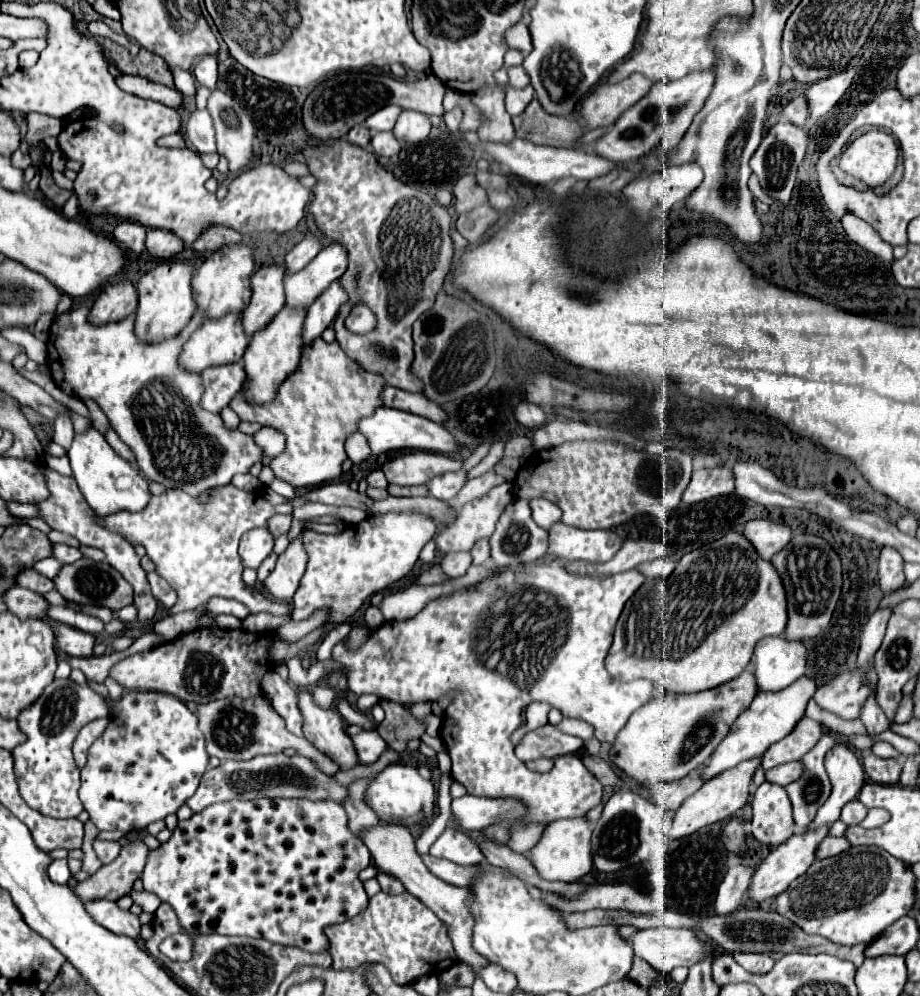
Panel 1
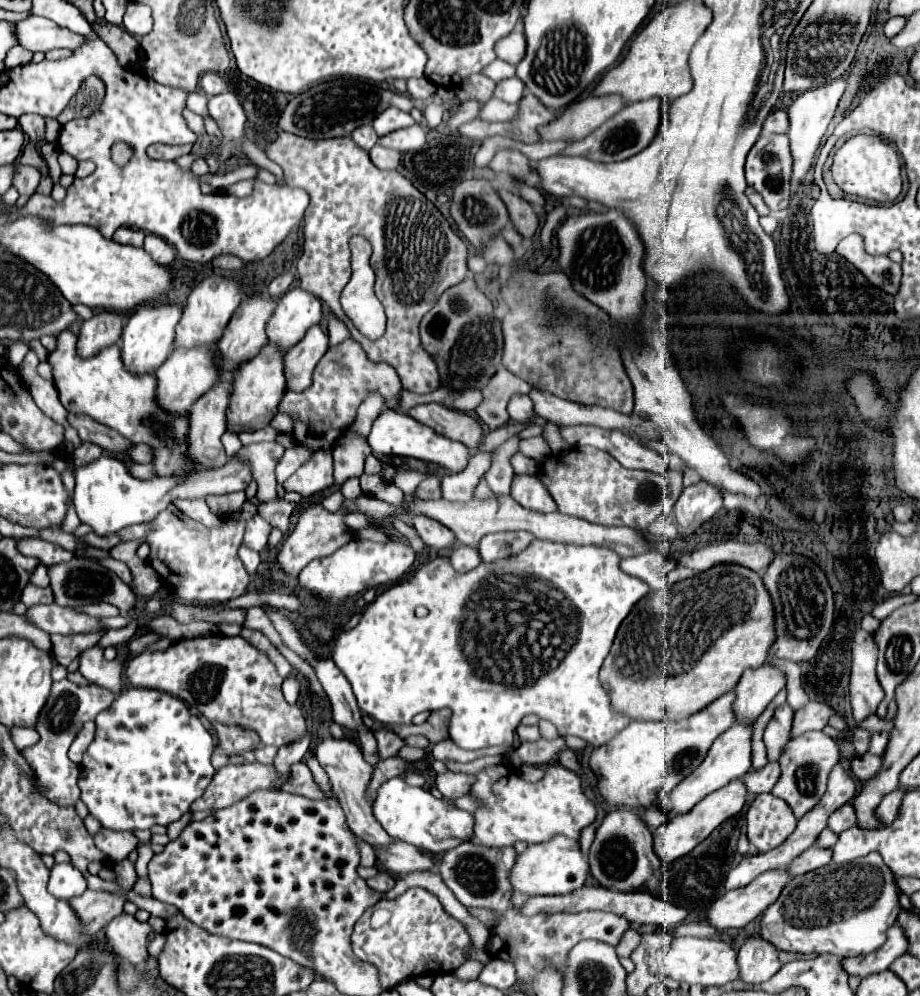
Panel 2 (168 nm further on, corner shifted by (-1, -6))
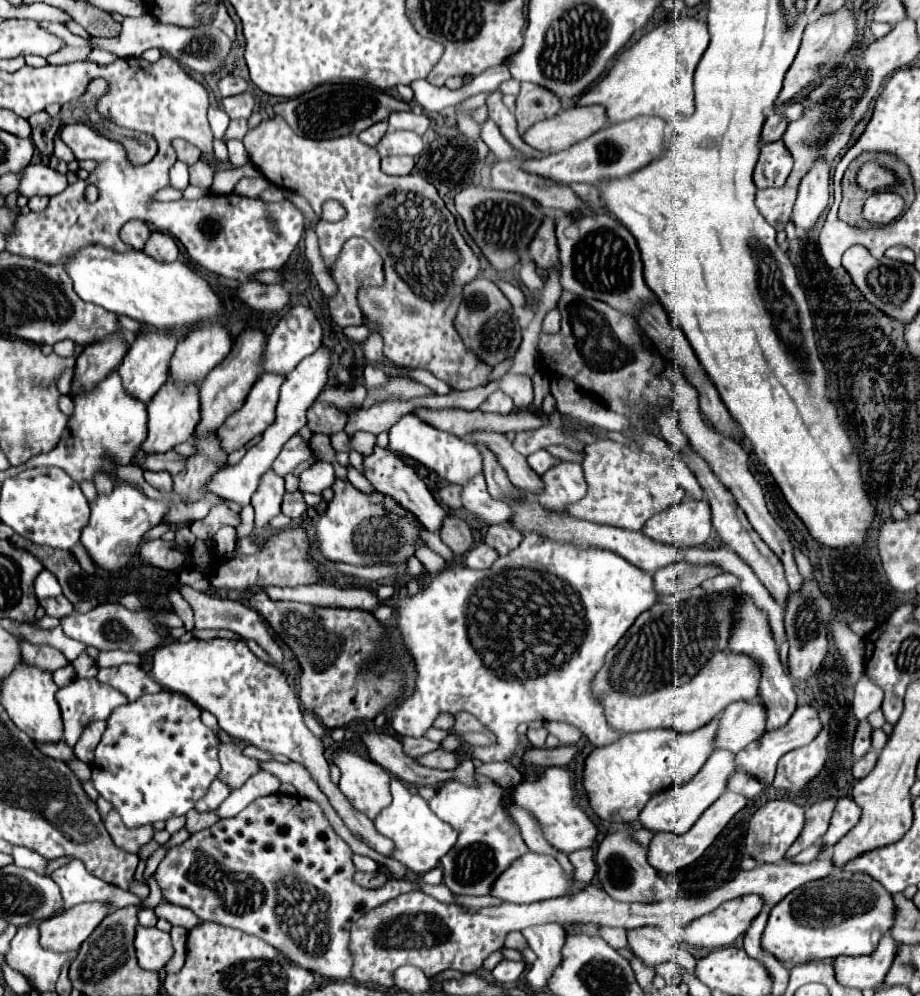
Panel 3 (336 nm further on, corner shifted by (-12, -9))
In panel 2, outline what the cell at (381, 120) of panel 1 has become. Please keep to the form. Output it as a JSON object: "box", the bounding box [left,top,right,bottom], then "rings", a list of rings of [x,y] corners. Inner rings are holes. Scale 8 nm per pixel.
{"box":[372,108,414,136],"rings":[[[388,108],[388,110],[384,110],[374,122],[372,122],[372,126],[374,126],[374,130],[376,130],[376,134],[378,136],[384,136],[384,134],[390,134],[390,132],[394,132],[394,130],[400,130],[400,128],[408,128],[408,126],[412,126],[414,124],[414,118],[408,114],[408,112],[402,112],[402,110],[398,110],[398,108]]]}

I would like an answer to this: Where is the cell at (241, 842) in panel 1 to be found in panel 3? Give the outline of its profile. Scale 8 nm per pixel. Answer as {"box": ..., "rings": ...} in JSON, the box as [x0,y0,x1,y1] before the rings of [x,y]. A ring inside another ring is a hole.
{"box":[157,793,453,979],"rings":[[[277,793],[277,795],[267,795],[267,797],[259,797],[255,799],[253,803],[249,803],[239,815],[231,817],[231,819],[221,819],[219,823],[215,823],[213,827],[209,829],[203,829],[203,831],[197,831],[195,835],[191,835],[185,843],[181,845],[175,845],[167,851],[167,857],[159,863],[157,867],[157,881],[161,885],[161,891],[163,891],[163,899],[173,903],[173,905],[181,905],[181,907],[187,907],[191,909],[199,919],[203,921],[213,921],[213,923],[221,923],[221,925],[229,925],[229,927],[235,927],[235,929],[241,929],[245,933],[251,933],[251,935],[257,935],[261,939],[265,939],[269,945],[273,945],[275,949],[279,949],[285,957],[289,957],[291,961],[295,961],[297,965],[313,971],[313,973],[319,973],[323,977],[329,977],[329,979],[351,979],[351,953],[349,953],[349,929],[351,925],[363,917],[367,911],[383,905],[385,901],[391,901],[393,897],[401,895],[401,893],[407,893],[407,891],[415,891],[415,887],[419,887],[423,893],[427,895],[433,895],[435,899],[439,901],[445,901],[445,903],[453,903],[453,893],[447,889],[447,885],[427,885],[423,881],[399,881],[399,879],[393,879],[393,883],[385,883],[383,887],[379,889],[365,889],[361,885],[357,885],[353,881],[353,873],[355,873],[355,865],[351,861],[351,847],[333,831],[333,827],[329,825],[329,821],[325,819],[323,811],[319,809],[319,805],[315,805],[311,799],[305,799],[305,797],[299,797],[299,795],[283,795],[283,793]]]}

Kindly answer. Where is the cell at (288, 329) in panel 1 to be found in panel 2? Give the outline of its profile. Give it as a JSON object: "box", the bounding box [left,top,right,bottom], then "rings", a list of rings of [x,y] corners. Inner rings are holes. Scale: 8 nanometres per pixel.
{"box":[228,344,286,432],"rings":[[[266,344],[262,350],[250,358],[248,362],[240,364],[232,374],[232,396],[228,408],[228,430],[244,432],[244,430],[258,430],[266,428],[268,422],[276,416],[278,404],[286,394],[286,378],[284,378],[284,352],[280,346]]]}

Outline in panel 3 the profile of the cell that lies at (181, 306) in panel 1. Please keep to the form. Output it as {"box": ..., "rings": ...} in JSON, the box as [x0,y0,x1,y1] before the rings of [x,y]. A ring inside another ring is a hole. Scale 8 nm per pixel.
{"box":[117,331,177,403],"rings":[[[165,331],[139,333],[135,341],[129,345],[129,351],[123,357],[121,365],[117,367],[123,389],[131,397],[147,403],[159,391],[159,387],[167,381],[167,365],[169,365],[169,357],[173,355],[175,347],[177,347],[177,337],[173,333],[165,333]]]}

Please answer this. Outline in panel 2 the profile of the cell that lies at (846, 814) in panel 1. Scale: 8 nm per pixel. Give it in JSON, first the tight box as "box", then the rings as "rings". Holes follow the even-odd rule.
{"box":[828,804,856,834],"rings":[[[844,804],[840,806],[830,818],[828,818],[828,828],[834,830],[836,834],[840,834],[842,830],[848,830],[856,826],[856,810],[852,804]]]}

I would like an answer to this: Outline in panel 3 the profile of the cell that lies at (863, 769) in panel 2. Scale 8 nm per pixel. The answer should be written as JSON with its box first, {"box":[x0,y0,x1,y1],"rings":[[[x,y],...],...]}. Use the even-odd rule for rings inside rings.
{"box":[853,751,877,779],"rings":[[[869,751],[865,757],[861,757],[859,761],[855,761],[853,763],[853,777],[855,779],[863,779],[873,767],[875,767],[875,763],[877,763],[877,753],[875,751]]]}

